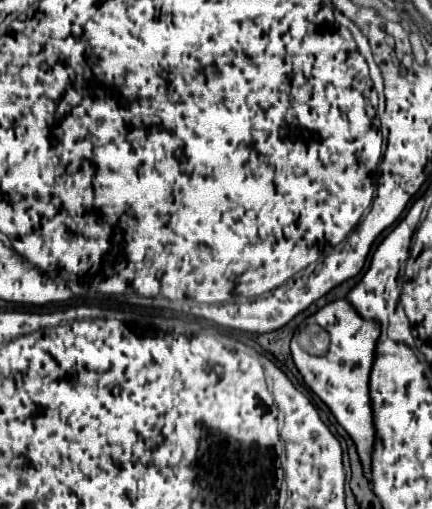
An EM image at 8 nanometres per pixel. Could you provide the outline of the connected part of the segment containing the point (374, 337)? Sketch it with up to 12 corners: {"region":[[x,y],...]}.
{"region":[[349,300],[309,322],[331,334],[325,356],[293,338],[305,384],[357,446],[371,480],[369,374],[381,326]]}

